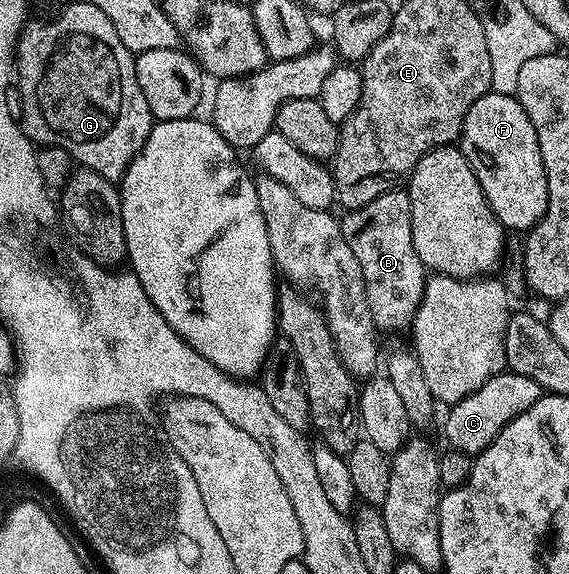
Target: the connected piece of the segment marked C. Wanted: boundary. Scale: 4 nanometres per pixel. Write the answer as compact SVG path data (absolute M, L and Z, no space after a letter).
M510 370L498 372L489 382L485 382L473 394L461 398L456 404L446 409L447 417L443 420L443 436L446 443L452 448L467 453L474 458L493 442L493 438L509 423L517 414L529 410L533 402L544 395L540 384L533 382L533 378L525 378L525 374L517 374Z

